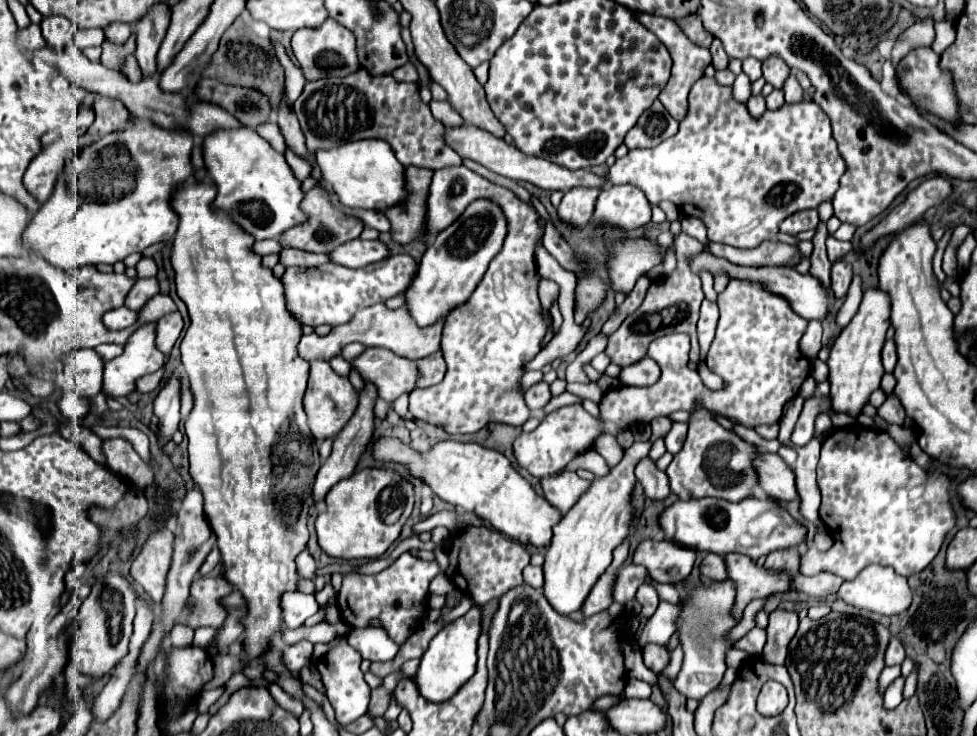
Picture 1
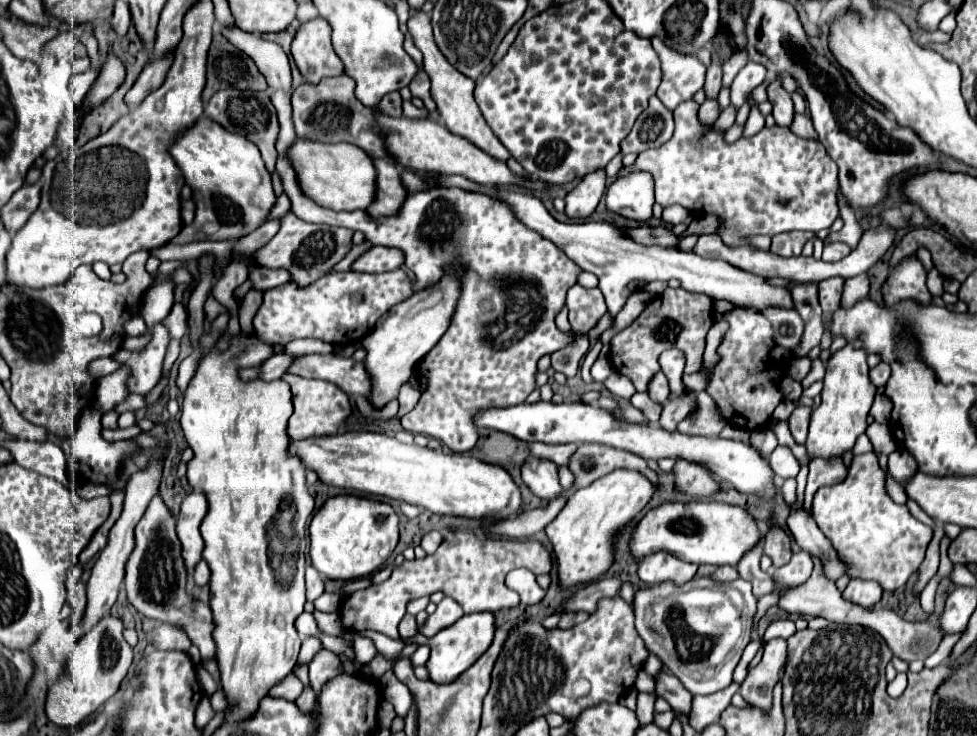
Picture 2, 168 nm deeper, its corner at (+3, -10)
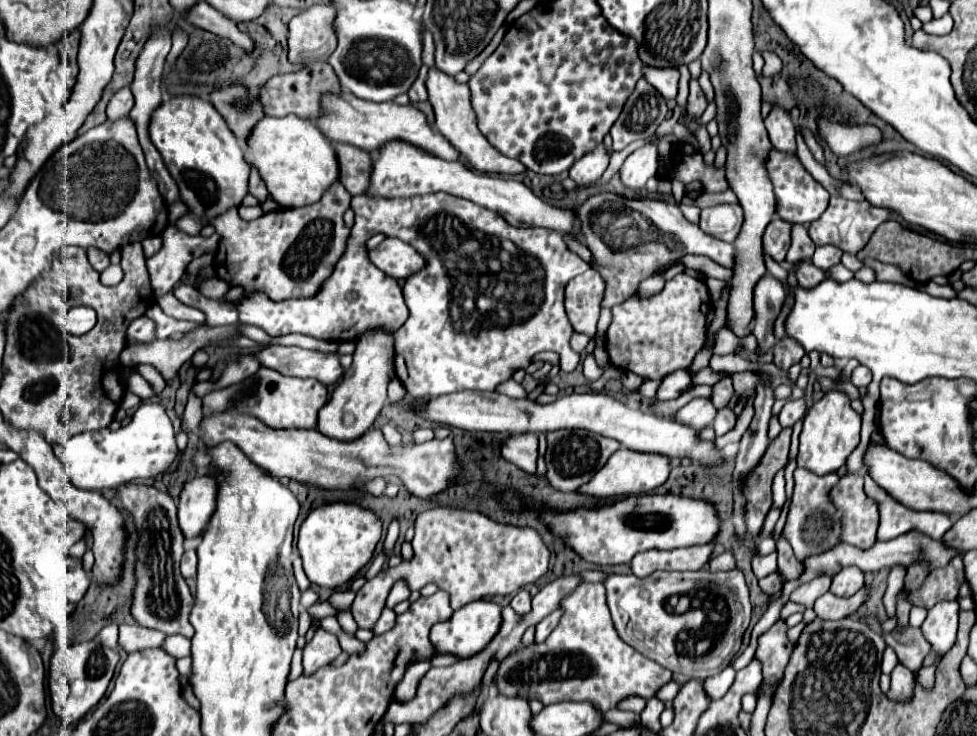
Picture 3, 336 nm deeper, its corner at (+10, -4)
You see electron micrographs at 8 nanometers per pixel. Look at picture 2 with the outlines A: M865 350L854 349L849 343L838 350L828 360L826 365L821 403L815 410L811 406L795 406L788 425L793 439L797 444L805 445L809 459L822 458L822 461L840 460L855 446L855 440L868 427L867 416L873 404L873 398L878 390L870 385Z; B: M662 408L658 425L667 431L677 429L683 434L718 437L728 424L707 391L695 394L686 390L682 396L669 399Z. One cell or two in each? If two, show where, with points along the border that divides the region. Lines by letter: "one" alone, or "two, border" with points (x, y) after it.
A: two, border (812, 410), (807, 427), (804, 444)
B: two, border (695, 394), (694, 408), (676, 428)

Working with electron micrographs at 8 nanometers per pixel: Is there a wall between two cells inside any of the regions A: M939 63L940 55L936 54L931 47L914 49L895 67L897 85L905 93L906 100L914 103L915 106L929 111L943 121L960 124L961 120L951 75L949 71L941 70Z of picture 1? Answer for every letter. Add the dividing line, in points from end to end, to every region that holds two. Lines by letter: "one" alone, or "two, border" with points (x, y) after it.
A: one

